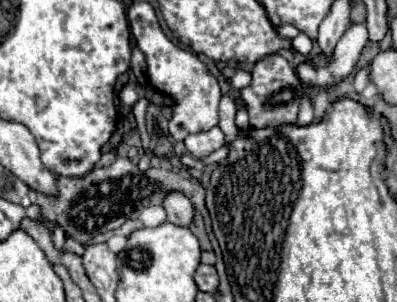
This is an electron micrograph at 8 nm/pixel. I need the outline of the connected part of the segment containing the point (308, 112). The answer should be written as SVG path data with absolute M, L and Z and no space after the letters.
M304 96L300 100L300 114L298 114L298 124L310 124L314 120L314 108L312 108L312 100L310 96Z

